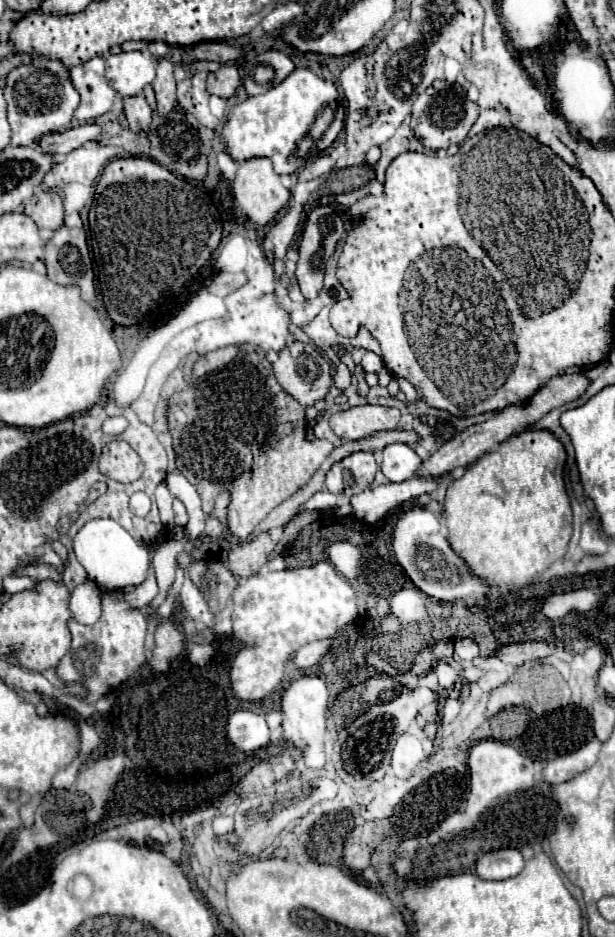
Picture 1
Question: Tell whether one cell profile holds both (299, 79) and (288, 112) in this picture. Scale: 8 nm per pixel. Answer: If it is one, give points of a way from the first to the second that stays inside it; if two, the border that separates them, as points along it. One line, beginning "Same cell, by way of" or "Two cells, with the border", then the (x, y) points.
Same cell, by way of (292, 95)

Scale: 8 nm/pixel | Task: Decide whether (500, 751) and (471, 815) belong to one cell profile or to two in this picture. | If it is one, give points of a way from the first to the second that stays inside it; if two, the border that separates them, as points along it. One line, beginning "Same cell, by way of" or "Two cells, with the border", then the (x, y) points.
Same cell, by way of (488, 784)

